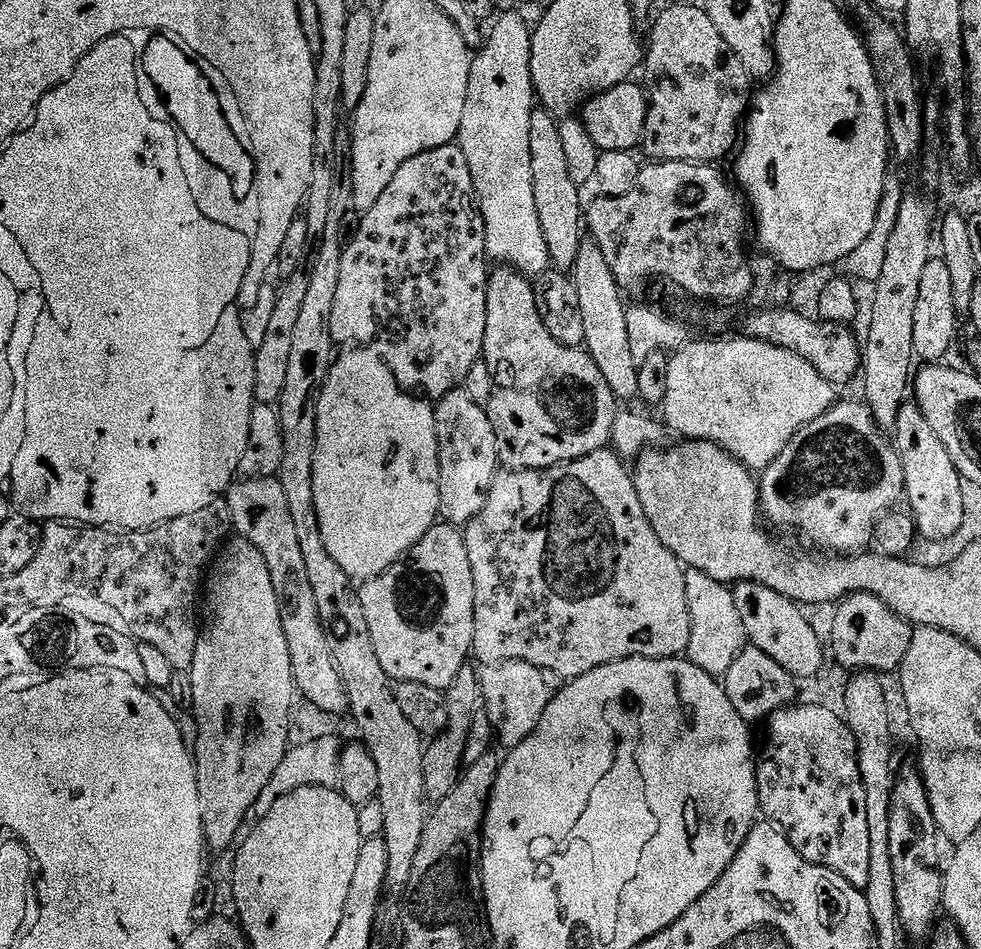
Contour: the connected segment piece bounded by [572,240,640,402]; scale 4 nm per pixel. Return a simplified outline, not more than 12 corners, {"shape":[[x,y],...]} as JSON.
{"shape":[[595,241],[572,281],[585,351],[617,401],[639,397],[623,293]]}

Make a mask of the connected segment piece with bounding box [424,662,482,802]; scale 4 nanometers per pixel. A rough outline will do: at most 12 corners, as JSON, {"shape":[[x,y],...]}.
{"shape":[[469,662],[446,690],[448,724],[424,750],[424,794],[455,790],[482,708]]}

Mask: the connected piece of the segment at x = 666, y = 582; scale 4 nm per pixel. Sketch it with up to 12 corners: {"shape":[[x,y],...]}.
{"shape":[[601,450],[497,471],[472,656],[687,653],[686,569]]}

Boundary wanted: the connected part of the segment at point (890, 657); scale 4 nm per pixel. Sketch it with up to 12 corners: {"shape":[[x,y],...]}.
{"shape":[[868,592],[839,601],[830,656],[895,673],[913,625]]}

